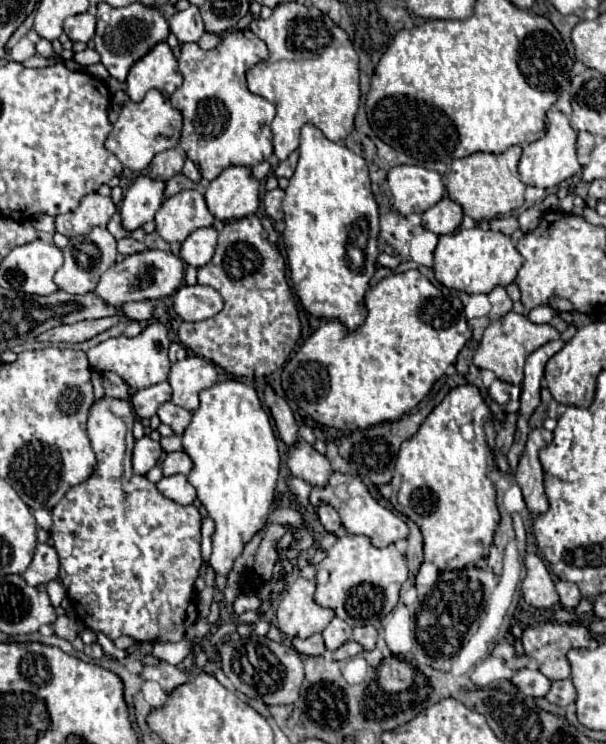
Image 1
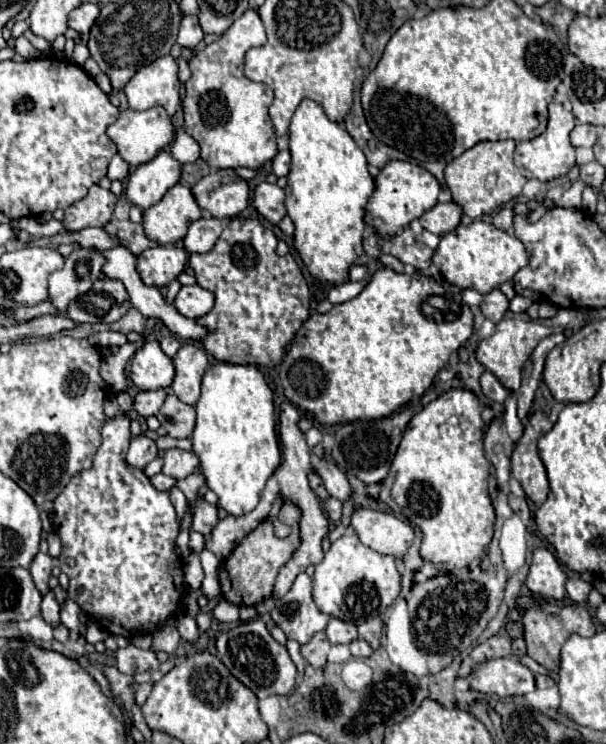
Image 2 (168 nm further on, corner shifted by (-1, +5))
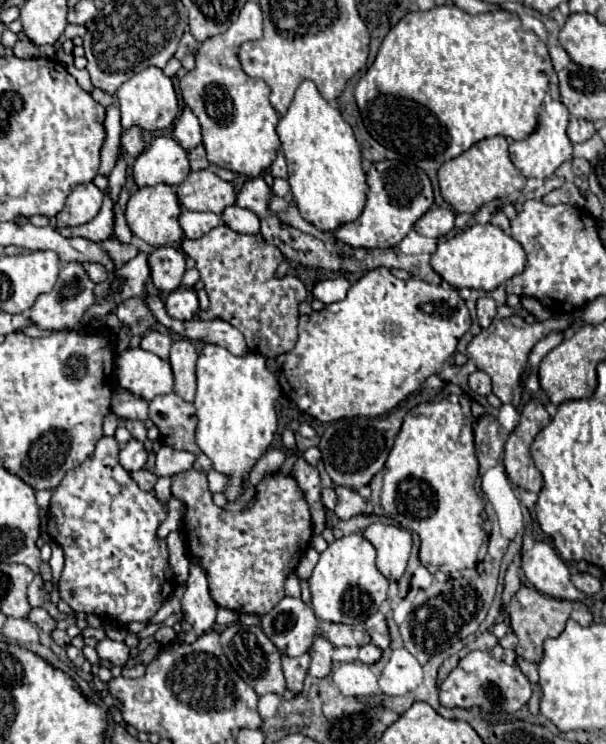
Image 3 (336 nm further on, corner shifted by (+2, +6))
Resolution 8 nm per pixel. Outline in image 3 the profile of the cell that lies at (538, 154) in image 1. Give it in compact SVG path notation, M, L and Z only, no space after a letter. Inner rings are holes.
M548 98L542 104L538 128L526 140L510 144L510 160L520 170L520 174L524 174L526 178L542 178L544 180L544 178L550 178L562 162L572 160L572 142L566 136L568 116L570 116L568 108L558 100Z

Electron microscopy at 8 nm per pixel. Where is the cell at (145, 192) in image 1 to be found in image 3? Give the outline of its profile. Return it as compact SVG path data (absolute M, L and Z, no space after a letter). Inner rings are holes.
M170 136L152 138L146 150L136 158L132 166L132 178L138 188L156 186L160 182L178 186L188 174L188 154Z

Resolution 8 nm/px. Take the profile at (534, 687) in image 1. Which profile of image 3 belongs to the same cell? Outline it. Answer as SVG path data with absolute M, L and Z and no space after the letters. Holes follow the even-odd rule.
M470 652L460 660L460 664L450 672L450 676L440 684L440 702L442 706L480 706L484 710L496 710L496 712L516 712L520 706L524 706L532 696L532 684L528 678L520 672L518 666L508 666L500 660L496 660L490 652Z

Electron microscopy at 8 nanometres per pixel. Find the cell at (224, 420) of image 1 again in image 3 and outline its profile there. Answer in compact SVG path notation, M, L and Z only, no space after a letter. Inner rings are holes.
M206 344L200 350L198 356L198 366L196 366L196 376L198 376L198 388L196 388L196 400L194 406L198 410L198 426L196 426L196 444L198 448L212 460L212 468L228 478L228 486L224 490L224 496L228 502L236 502L244 488L242 482L248 480L254 464L260 460L260 456L268 450L268 446L274 440L276 432L276 400L281 396L280 386L272 372L266 368L266 360L261 354L248 353L245 356L234 356L222 346Z

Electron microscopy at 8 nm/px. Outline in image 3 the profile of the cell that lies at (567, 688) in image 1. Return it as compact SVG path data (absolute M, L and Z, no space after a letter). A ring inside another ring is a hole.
M518 660L518 668L524 672L524 676L532 682L532 684L538 684L538 668L536 668L536 664L532 664L532 662L526 662L526 660Z

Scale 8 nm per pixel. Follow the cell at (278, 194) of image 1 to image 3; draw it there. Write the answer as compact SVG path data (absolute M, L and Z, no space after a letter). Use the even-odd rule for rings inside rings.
M258 176L258 178L248 180L248 182L240 188L238 198L236 198L236 204L238 204L240 208L246 208L246 210L254 212L256 216L264 216L264 214L270 212L270 208L268 208L270 196L272 196L272 194L270 194L268 184L264 182L262 176Z

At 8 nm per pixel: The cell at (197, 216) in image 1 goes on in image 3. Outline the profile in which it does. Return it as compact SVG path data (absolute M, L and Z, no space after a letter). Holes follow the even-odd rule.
M156 184L156 186L148 186L148 188L140 188L136 190L126 206L126 222L132 230L134 236L138 236L140 240L144 240L148 246L158 248L158 246L170 246L178 240L182 240L184 232L178 224L178 216L182 212L182 204L178 194L174 192L172 186L168 184Z

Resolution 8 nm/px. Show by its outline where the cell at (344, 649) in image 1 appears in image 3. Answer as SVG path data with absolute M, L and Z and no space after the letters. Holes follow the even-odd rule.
M366 644L366 646L360 646L360 654L358 654L358 660L364 662L364 664L374 664L378 662L382 656L382 650L376 648L374 644Z

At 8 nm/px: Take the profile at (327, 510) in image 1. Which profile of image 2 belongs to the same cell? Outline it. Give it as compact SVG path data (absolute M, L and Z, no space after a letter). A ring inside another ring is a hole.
M327 497L323 501L323 507L325 507L325 511L327 511L327 515L329 515L331 521L339 521L341 519L341 501L339 499Z

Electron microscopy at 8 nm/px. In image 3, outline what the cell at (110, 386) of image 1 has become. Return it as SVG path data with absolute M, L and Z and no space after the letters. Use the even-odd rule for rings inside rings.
M124 420L124 426L130 430L130 434L136 440L140 440L140 442L146 440L146 426L144 426L144 422L140 422L140 420Z

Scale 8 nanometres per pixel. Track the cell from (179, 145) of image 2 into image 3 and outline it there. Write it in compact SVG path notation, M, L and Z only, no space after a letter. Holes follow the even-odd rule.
M184 108L182 116L174 122L174 132L172 138L186 150L190 152L192 148L196 148L202 142L202 134L200 134L200 124L196 120L196 116Z

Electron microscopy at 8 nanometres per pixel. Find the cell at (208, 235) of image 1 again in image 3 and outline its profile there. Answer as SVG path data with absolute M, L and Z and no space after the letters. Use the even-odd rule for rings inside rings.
M182 210L178 220L180 220L180 226L184 230L184 236L190 240L196 240L196 238L208 234L212 228L216 228L220 224L220 218L214 212Z

